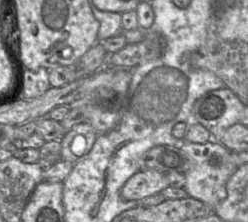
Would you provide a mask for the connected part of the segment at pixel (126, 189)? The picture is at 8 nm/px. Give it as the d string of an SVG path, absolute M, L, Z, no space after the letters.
M156 170L138 171L126 181L120 195L125 200L139 200L157 194L169 186L166 174Z

